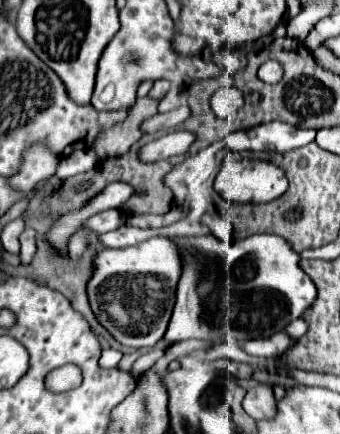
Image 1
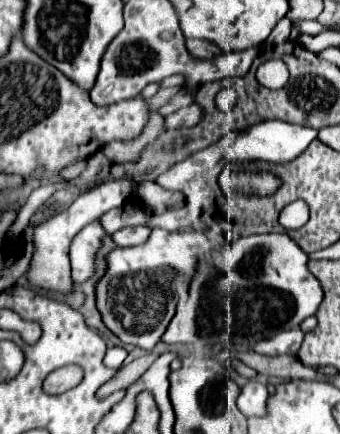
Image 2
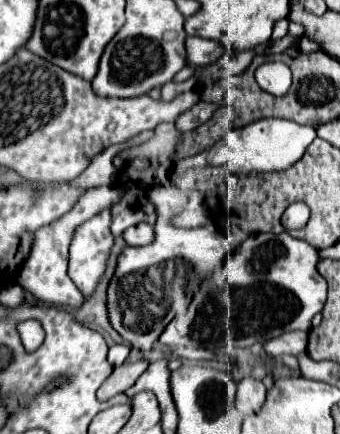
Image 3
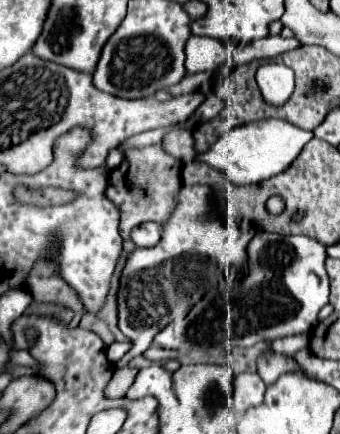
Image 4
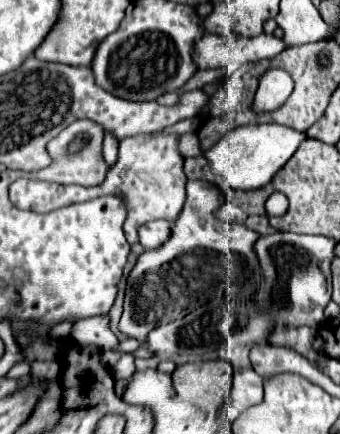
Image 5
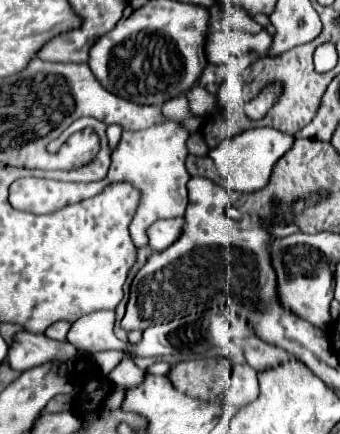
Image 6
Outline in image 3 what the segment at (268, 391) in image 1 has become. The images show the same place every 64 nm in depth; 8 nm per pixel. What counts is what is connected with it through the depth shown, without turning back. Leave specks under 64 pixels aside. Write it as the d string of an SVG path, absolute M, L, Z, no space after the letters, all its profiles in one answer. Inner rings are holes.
M244 378L238 382L238 392L236 392L236 408L244 414L254 414L262 408L266 400L266 388L260 380L256 378Z

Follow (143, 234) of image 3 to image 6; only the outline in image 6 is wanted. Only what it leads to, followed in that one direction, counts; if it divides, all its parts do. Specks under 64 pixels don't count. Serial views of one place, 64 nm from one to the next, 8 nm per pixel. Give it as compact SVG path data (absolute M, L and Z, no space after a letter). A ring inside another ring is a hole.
M172 218L172 220L156 220L150 228L148 228L148 246L154 252L160 252L164 248L168 248L182 232L184 220L182 218Z

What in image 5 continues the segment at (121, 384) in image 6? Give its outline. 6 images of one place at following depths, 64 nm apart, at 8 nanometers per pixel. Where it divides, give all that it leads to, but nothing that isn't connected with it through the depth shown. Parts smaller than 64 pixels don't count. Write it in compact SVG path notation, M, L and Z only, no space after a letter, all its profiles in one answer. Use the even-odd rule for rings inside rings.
M126 354L126 356L122 356L114 366L112 366L112 370L114 370L114 376L116 378L132 378L134 376L134 356L132 354Z

